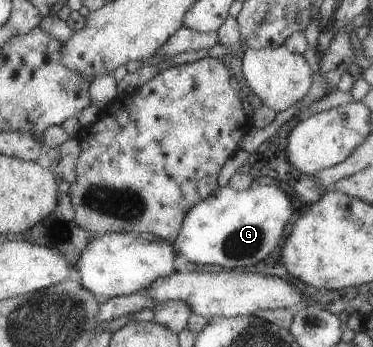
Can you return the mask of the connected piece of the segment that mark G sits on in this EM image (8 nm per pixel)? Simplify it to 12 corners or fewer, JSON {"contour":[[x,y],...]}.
{"contour":[[228,185],[185,216],[177,253],[237,270],[295,213],[279,187]]}

